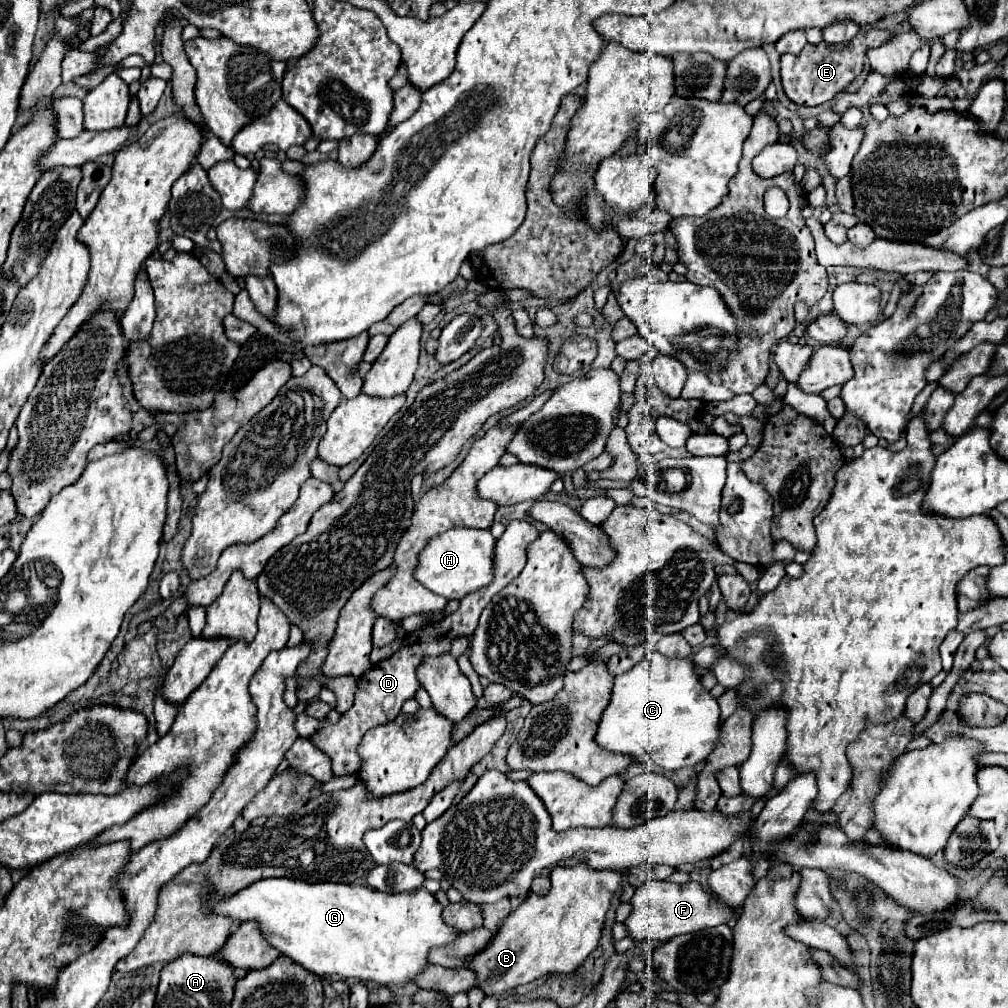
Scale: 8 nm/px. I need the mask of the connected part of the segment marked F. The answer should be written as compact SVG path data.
M647 881L643 883L635 895L631 897L631 913L625 919L627 937L635 941L667 941L675 935L701 931L705 927L717 927L721 923L727 923L735 913L729 911L715 895L709 895L709 891L701 889L699 883L683 883L675 885L669 881Z

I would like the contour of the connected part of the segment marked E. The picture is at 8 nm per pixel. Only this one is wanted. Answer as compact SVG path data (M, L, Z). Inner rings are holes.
M827 43L805 45L799 55L791 55L791 53L781 55L783 91L797 105L821 105L825 101L833 99L839 91L843 91L861 73L861 69L863 69L863 57L859 53L851 53L851 49L847 45L827 45Z

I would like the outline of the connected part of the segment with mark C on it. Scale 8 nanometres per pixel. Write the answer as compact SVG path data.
M653 651L641 663L637 663L627 673L615 677L615 685L611 691L611 701L605 707L595 743L611 753L629 755L639 763L653 763L663 769L681 769L695 767L713 751L721 723L719 723L719 705L711 697L709 691L701 687L701 681L693 673L693 663L689 659L667 659L665 655Z

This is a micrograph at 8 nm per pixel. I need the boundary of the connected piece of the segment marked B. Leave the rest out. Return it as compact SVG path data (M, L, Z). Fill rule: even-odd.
M585 863L555 867L549 893L545 897L529 893L527 899L503 919L489 945L467 957L465 967L477 977L477 985L473 987L483 989L485 997L489 997L551 973L573 973L597 947L611 895L619 889L619 883L621 873L609 869L593 871L585 869Z

